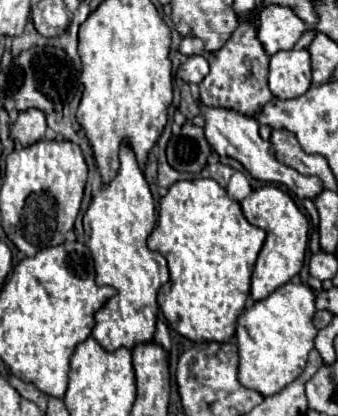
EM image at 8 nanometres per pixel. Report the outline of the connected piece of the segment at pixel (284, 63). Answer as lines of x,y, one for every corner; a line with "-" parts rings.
308,50
276,52
270,58
268,86
272,96
280,100
302,96
310,88
310,54

